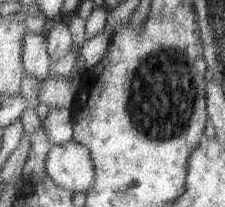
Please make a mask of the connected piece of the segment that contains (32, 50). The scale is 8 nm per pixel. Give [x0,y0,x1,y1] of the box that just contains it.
[22,31,53,79]

